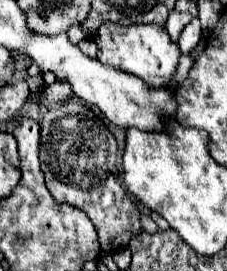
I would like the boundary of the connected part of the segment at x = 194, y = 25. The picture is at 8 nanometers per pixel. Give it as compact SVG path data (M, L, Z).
M194 17L182 31L180 35L180 41L178 41L178 47L182 53L190 53L196 45L200 43L200 19Z

